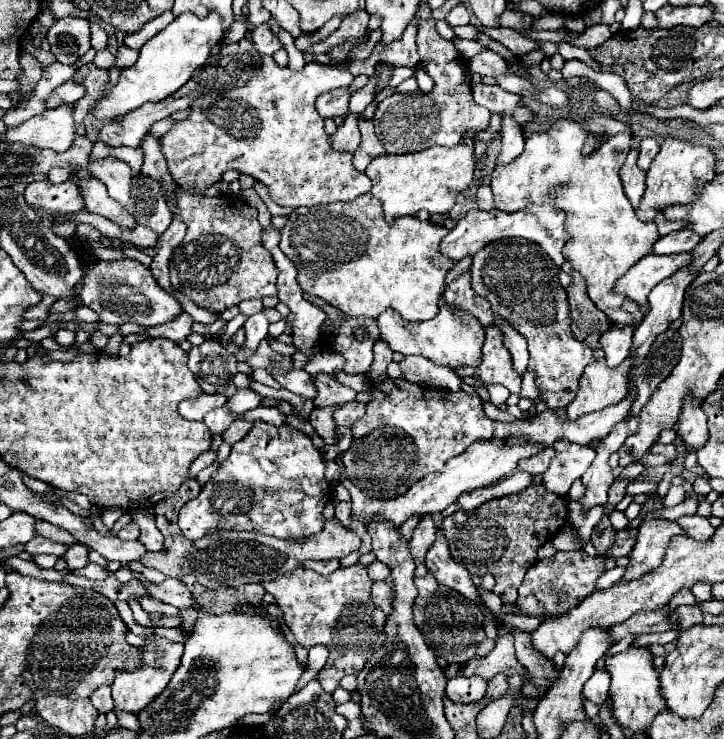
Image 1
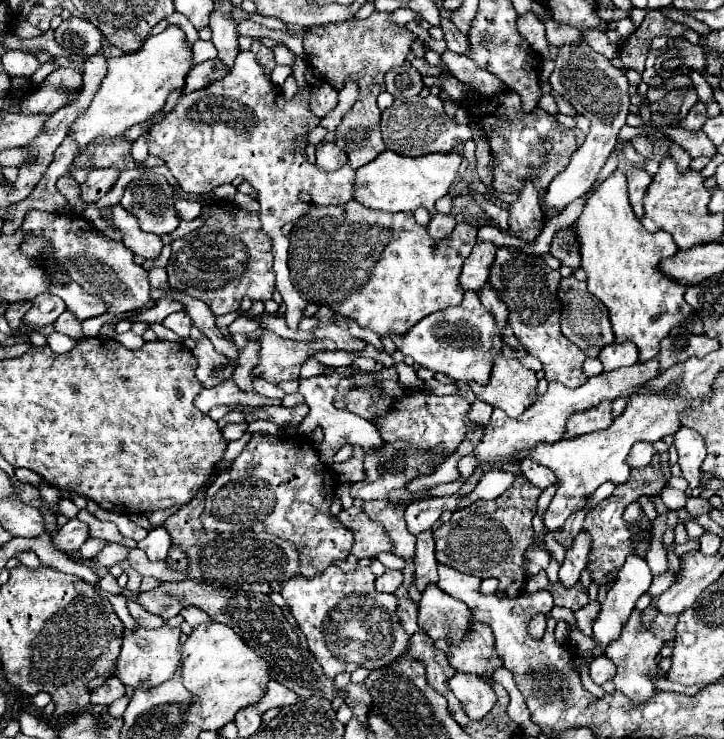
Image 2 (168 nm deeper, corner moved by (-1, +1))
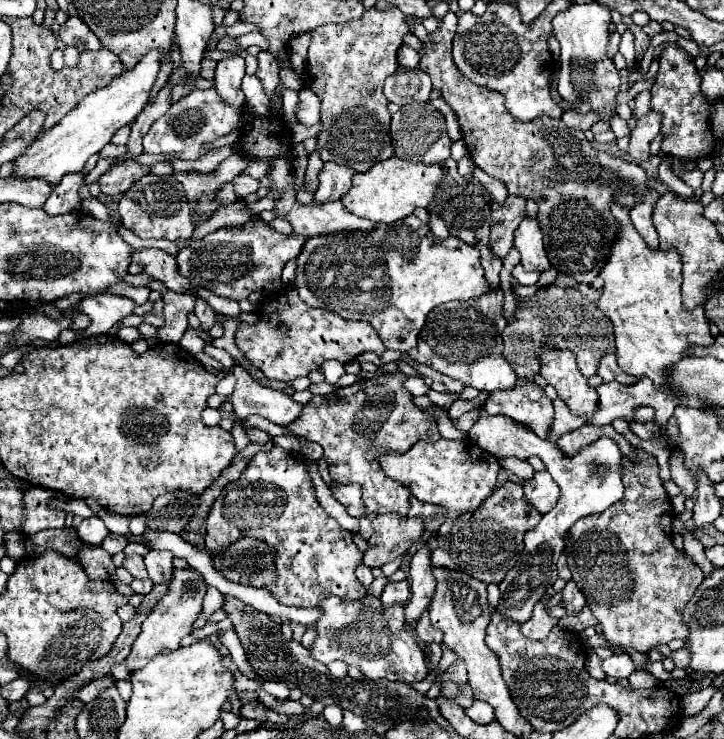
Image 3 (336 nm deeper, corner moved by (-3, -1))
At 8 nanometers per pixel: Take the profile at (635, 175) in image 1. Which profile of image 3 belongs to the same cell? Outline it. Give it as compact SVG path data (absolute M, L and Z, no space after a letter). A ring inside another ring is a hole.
M649 189L643 197L643 201L639 205L635 205L631 209L631 221L633 221L633 227L637 229L637 233L645 239L645 243L651 247L651 249L657 249L659 247L659 237L657 237L657 231L651 223L651 211L655 207L655 199L659 199L657 191Z

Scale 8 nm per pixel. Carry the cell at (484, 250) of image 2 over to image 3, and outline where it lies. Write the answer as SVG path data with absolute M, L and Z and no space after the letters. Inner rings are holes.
M511 195L501 209L493 211L491 219L491 251L497 257L505 257L513 247L513 233L525 217L525 199Z

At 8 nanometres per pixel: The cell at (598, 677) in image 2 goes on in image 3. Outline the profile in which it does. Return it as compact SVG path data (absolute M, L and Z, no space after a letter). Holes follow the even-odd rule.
M615 653L603 659L603 671L611 677L629 677L635 671L635 665L627 653Z

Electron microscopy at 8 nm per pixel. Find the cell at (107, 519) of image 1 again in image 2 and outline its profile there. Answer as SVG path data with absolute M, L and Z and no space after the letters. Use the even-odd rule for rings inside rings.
M81 509L81 511L79 511L79 519L81 519L81 521L85 521L85 523L89 525L91 533L93 533L97 539L117 541L117 543L121 543L121 545L125 545L125 547L129 547L129 549L133 549L135 548L135 545L137 545L135 541L121 537L121 533L119 533L117 525L113 525L111 521L99 521L99 519L97 519L95 515L91 515L87 509Z

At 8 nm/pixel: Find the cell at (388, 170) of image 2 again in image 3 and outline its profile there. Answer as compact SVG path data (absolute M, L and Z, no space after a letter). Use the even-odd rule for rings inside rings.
M391 157L373 165L365 173L355 173L353 187L347 195L343 195L341 203L357 217L365 217L377 223L395 223L411 215L417 207L427 207L433 201L435 189L443 175L445 171L441 165L423 165Z

